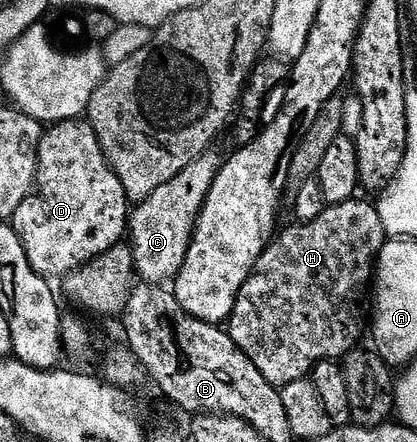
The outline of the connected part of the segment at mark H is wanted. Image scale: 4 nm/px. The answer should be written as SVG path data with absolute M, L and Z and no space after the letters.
M352 200L342 202L336 206L327 206L316 216L312 222L307 222L303 227L291 226L283 235L280 233L267 246L259 262L255 266L254 273L251 273L246 284L241 288L239 298L236 300L235 310L229 319L229 333L231 339L237 344L237 348L245 355L250 362L265 376L265 380L275 383L276 387L282 388L288 382L297 382L306 379L310 375L316 362L342 359L343 355L350 350L356 349L360 345L359 337L363 334L363 294L362 290L368 289L369 283L373 278L373 267L375 259L385 241L385 231L379 219L378 209L367 202Z

